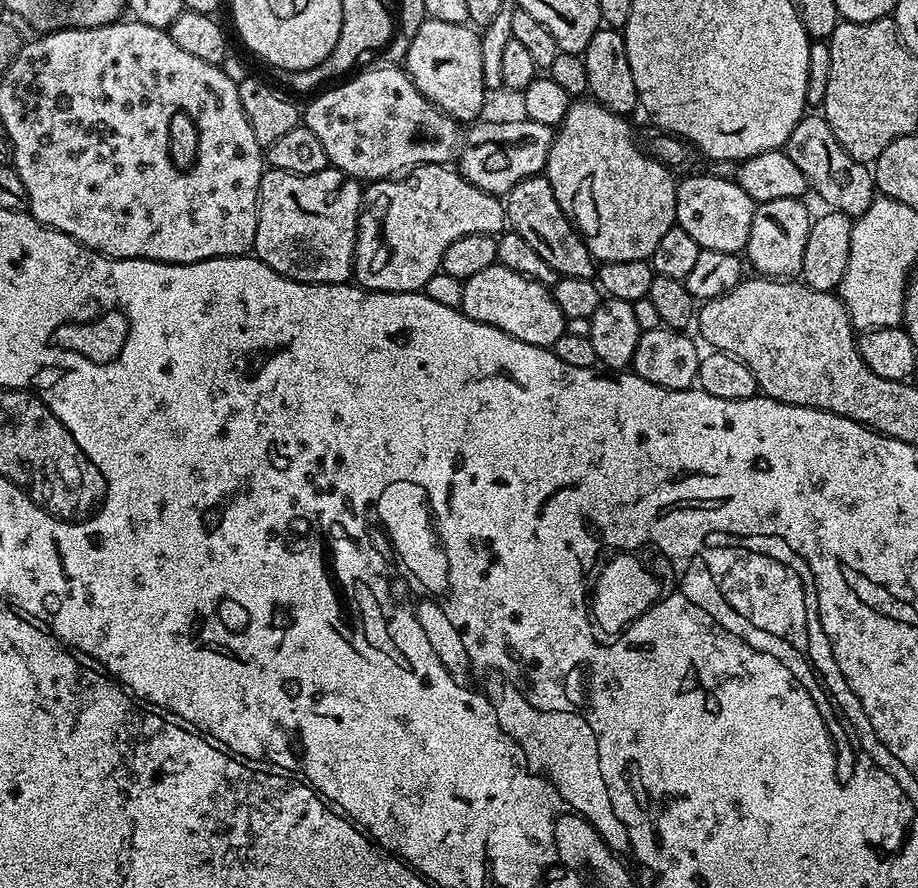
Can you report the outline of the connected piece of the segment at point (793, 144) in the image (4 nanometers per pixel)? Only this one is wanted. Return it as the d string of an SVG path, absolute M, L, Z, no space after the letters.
M806 114L790 134L786 151L790 162L794 162L794 166L798 166L802 174L806 174L809 189L813 193L816 191L828 203L825 205L829 209L853 218L870 210L870 202L878 195L872 169L869 165L850 158L850 154L842 150L842 142L834 138L834 130L830 130L823 115Z

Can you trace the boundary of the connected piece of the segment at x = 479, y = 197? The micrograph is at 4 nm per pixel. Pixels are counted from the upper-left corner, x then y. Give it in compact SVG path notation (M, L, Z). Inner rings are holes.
M420 164L399 178L374 180L363 189L360 225L356 228L356 256L352 260L352 275L359 287L366 288L370 292L419 292L426 286L426 282L430 282L434 273L441 271L440 260L446 254L449 246L458 242L458 238L466 238L466 234L474 234L475 232L499 234L505 231L505 228L506 204L501 197L492 196L486 190L478 190L478 186L466 182L466 178L462 178L455 167L443 164Z

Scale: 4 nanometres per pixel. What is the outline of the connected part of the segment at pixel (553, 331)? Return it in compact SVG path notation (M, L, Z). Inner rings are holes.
M498 263L486 266L486 270L464 281L459 309L474 322L494 326L518 338L518 342L530 342L530 346L539 348L551 348L566 331L564 315L558 310L558 302L554 302L549 285L514 274L514 270Z

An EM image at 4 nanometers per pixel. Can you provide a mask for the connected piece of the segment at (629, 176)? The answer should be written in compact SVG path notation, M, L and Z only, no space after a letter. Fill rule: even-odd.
M584 98L579 102L573 103L568 109L566 118L558 126L558 131L553 135L550 154L548 155L548 167L546 175L550 186L554 190L554 198L558 198L558 206L570 214L570 219L576 225L577 232L584 238L588 245L592 259L597 262L609 264L610 262L634 262L635 260L648 260L653 254L658 241L662 239L662 234L670 230L676 224L676 185L677 177L669 169L662 167L657 160L652 159L643 147L632 137L632 128L628 125L629 121L616 112L606 110L601 104L593 102L591 99Z

